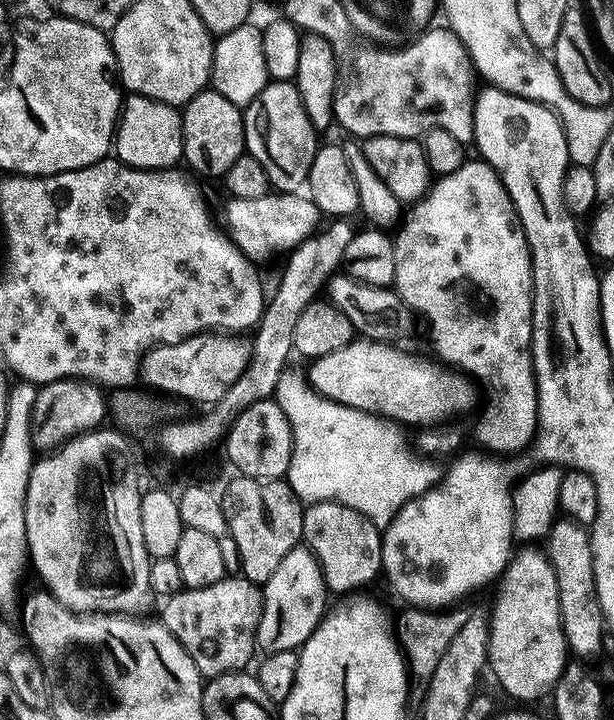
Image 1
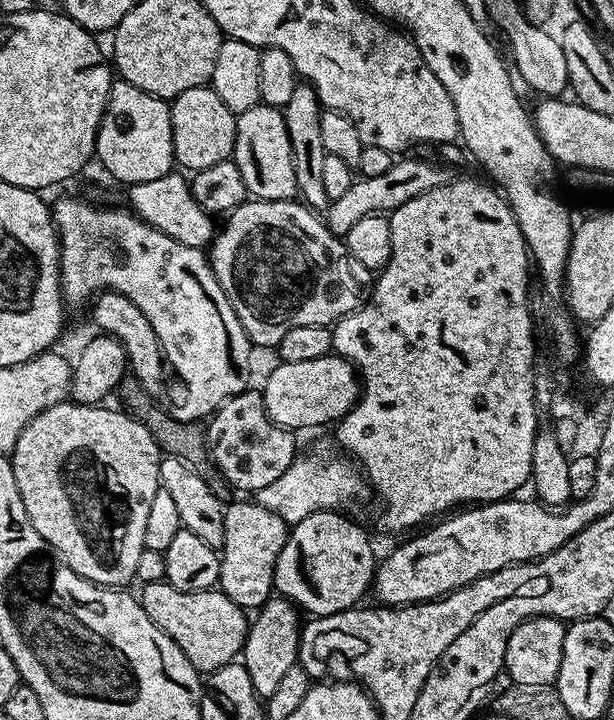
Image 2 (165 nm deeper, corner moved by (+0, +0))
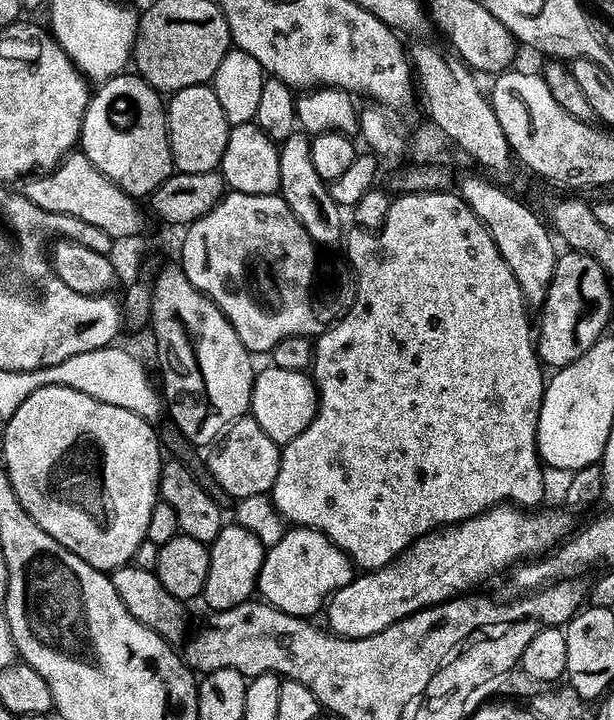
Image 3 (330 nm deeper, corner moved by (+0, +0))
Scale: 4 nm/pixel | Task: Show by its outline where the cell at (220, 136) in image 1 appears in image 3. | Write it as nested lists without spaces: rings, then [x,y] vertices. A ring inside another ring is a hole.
[[[195,84],[171,93],[166,104],[168,114],[168,141],[172,163],[177,172],[214,172],[226,150],[230,127],[226,114],[222,114],[214,90],[208,84]]]

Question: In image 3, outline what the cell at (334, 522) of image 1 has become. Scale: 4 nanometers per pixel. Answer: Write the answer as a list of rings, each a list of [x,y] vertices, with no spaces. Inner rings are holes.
[[[292,526],[277,544],[271,545],[264,553],[262,570],[256,579],[256,592],[259,599],[265,604],[273,604],[278,610],[282,610],[291,616],[312,618],[327,605],[328,598],[333,596],[346,582],[350,582],[354,575],[354,565],[348,558],[348,553],[343,552],[337,544],[326,534],[322,534],[313,528],[301,528]]]

